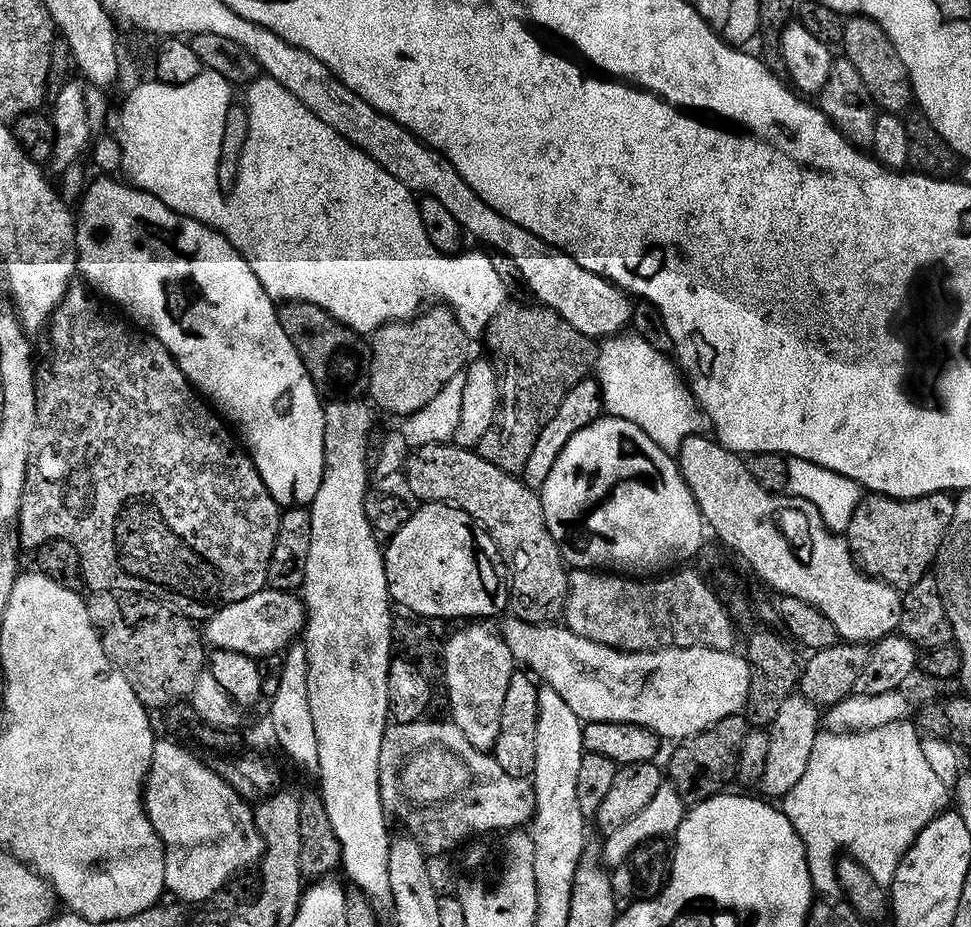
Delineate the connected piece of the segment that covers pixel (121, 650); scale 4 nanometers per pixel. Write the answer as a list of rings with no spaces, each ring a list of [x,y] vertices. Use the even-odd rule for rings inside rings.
[[[97,592],[87,601],[110,662],[130,682],[145,708],[167,710],[191,697],[198,676],[206,671],[206,644],[193,621],[161,600],[135,594]]]

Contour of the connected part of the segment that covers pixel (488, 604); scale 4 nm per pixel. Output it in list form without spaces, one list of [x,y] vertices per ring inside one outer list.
[[[424,504],[417,507],[412,513],[412,517],[406,522],[406,526],[402,526],[402,530],[398,530],[398,534],[394,534],[392,539],[387,541],[386,547],[383,549],[384,565],[386,566],[386,582],[388,583],[388,594],[393,605],[405,608],[405,613],[411,614],[413,617],[429,622],[437,622],[436,620],[464,620],[460,622],[488,622],[491,616],[499,614],[503,608],[507,609],[510,604],[510,592],[506,587],[505,577],[502,575],[502,561],[500,552],[496,548],[496,543],[490,538],[490,534],[485,528],[477,526],[470,518],[470,514],[463,512],[461,508],[451,508],[449,504]]]

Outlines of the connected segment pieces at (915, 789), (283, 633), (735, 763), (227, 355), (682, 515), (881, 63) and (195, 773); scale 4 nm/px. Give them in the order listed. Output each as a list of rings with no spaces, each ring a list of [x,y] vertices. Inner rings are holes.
[[[912,722],[887,724],[881,728],[866,730],[865,732],[821,731],[819,738],[814,742],[814,754],[810,754],[810,766],[806,766],[805,776],[798,781],[798,786],[794,786],[794,790],[790,790],[790,794],[783,797],[782,800],[782,811],[785,818],[794,826],[798,838],[802,838],[804,843],[806,858],[810,866],[810,878],[817,897],[823,898],[828,902],[836,902],[841,899],[842,893],[838,882],[838,874],[836,873],[836,861],[841,853],[847,854],[866,870],[870,870],[870,874],[874,874],[874,882],[878,882],[878,886],[882,886],[886,890],[891,889],[894,878],[898,874],[898,866],[902,862],[902,858],[910,850],[910,846],[914,846],[918,834],[922,834],[922,830],[926,830],[926,826],[930,826],[930,822],[934,822],[934,818],[938,818],[940,813],[949,807],[950,788],[942,783],[941,779],[934,774],[929,763],[926,762],[921,741],[921,733],[918,731],[917,725]]]
[[[265,590],[246,598],[246,602],[234,602],[222,611],[215,612],[207,621],[202,636],[213,649],[221,648],[253,658],[278,655],[297,643],[306,627],[306,609],[299,595],[290,592]]]
[[[743,715],[731,716],[705,732],[699,732],[689,740],[681,740],[675,745],[676,753],[672,761],[666,764],[666,776],[684,799],[685,805],[695,806],[703,800],[719,796],[731,780],[737,779],[742,742],[746,742],[749,731],[750,725]]]
[[[116,178],[96,179],[100,180],[94,181],[93,184],[91,181],[83,189],[84,201],[81,202],[80,212],[78,208],[78,215],[76,216],[76,250],[79,275],[85,276],[89,280],[87,283],[105,301],[113,302],[112,300],[117,300],[126,311],[133,312],[141,320],[139,323],[151,335],[155,336],[158,342],[162,342],[162,346],[166,346],[166,350],[176,360],[176,365],[180,367],[182,374],[188,379],[188,383],[196,389],[197,393],[211,401],[217,409],[225,408],[225,412],[222,412],[223,419],[235,429],[238,436],[238,431],[240,431],[241,437],[239,436],[239,439],[246,445],[248,455],[256,463],[262,482],[266,482],[266,490],[270,490],[273,498],[280,503],[281,509],[311,506],[322,486],[322,478],[324,477],[324,410],[326,404],[319,390],[314,386],[314,382],[308,377],[308,371],[294,346],[294,342],[290,342],[286,330],[282,330],[277,301],[272,300],[270,294],[266,294],[262,282],[258,282],[258,274],[254,274],[254,270],[250,270],[248,263],[240,257],[238,249],[221,232],[216,232],[213,228],[199,224],[198,221],[191,220],[188,216],[170,210],[170,206],[166,206],[156,196],[142,191],[141,188],[134,188],[127,182],[119,184]]]
[[[605,415],[603,418],[595,420],[590,426],[586,426],[586,430],[574,434],[574,438],[570,438],[566,450],[562,450],[562,458],[558,458],[558,462],[554,462],[554,471],[550,474],[550,478],[546,478],[546,486],[542,489],[542,499],[546,514],[546,526],[552,537],[556,539],[557,544],[560,545],[560,554],[564,558],[564,563],[576,570],[624,570],[620,568],[633,568],[636,571],[633,573],[636,574],[647,573],[644,572],[647,568],[668,570],[673,566],[683,565],[680,564],[683,560],[691,561],[700,553],[700,549],[706,543],[704,516],[700,512],[694,494],[688,489],[688,483],[682,478],[679,463],[664,449],[659,448],[645,432],[638,430],[638,426],[634,426],[622,418]]]
[[[854,16],[843,21],[844,24],[844,48],[846,59],[854,62],[858,74],[862,74],[862,82],[866,82],[866,90],[870,90],[870,98],[877,109],[884,114],[904,114],[908,107],[913,107],[912,79],[902,66],[902,58],[898,58],[898,50],[894,42],[874,22],[865,16]]]
[[[160,738],[156,741],[156,749],[154,750],[154,758],[152,765],[148,771],[148,782],[144,785],[144,809],[148,812],[150,822],[154,826],[154,830],[158,834],[158,838],[164,847],[164,857],[166,858],[166,882],[164,883],[165,889],[169,893],[173,892],[177,896],[177,901],[183,902],[185,905],[192,904],[191,906],[199,906],[205,900],[209,900],[213,894],[218,890],[222,890],[226,885],[233,883],[237,879],[236,876],[243,868],[259,865],[260,857],[264,854],[264,839],[260,836],[260,831],[256,825],[256,813],[253,805],[249,801],[244,800],[237,794],[233,788],[228,785],[220,776],[219,771],[207,768],[198,757],[192,752],[187,752],[186,749],[172,738]]]

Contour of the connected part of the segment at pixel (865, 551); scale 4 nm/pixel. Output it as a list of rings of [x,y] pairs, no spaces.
[[[942,492],[917,500],[903,501],[875,494],[861,500],[846,533],[857,568],[864,575],[883,580],[892,588],[909,589],[929,575],[935,565],[946,530],[950,530],[955,505],[955,499]]]

